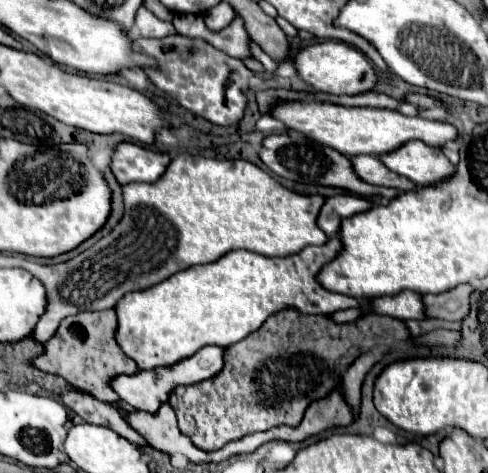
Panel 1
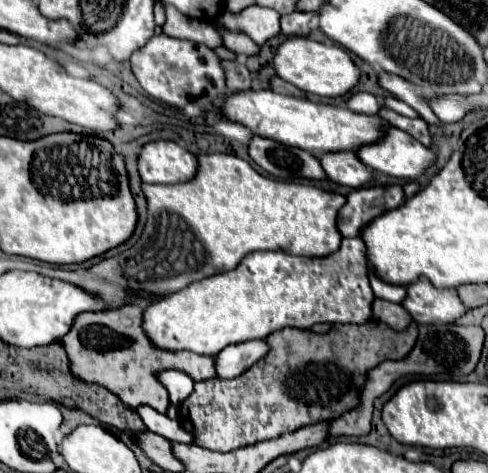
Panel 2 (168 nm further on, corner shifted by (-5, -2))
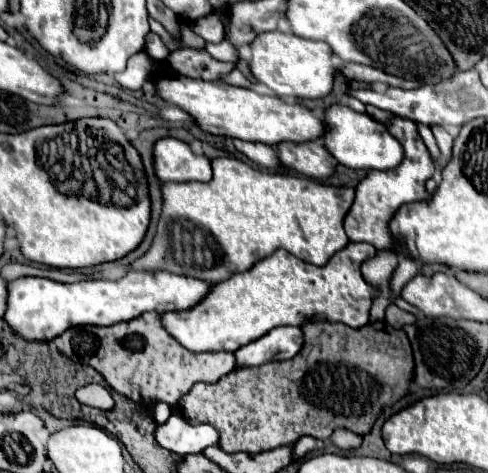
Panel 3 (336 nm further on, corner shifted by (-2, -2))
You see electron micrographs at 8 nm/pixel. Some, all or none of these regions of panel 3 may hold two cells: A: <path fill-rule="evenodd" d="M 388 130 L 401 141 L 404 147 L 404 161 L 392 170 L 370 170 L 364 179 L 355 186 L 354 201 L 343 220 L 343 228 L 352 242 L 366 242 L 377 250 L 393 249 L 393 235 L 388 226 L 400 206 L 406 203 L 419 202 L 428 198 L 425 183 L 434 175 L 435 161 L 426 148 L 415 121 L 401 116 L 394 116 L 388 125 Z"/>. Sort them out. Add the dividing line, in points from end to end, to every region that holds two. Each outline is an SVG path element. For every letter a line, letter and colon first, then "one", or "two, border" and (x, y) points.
A: one

